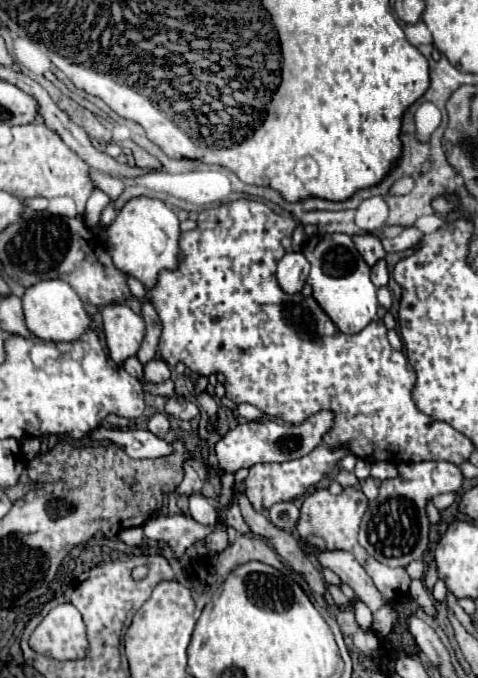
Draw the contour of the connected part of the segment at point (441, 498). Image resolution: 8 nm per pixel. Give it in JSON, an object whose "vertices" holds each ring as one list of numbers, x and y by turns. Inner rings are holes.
{"vertices":[[455,492,443,493,433,497,433,504,439,511,443,511,457,502,457,494]]}

